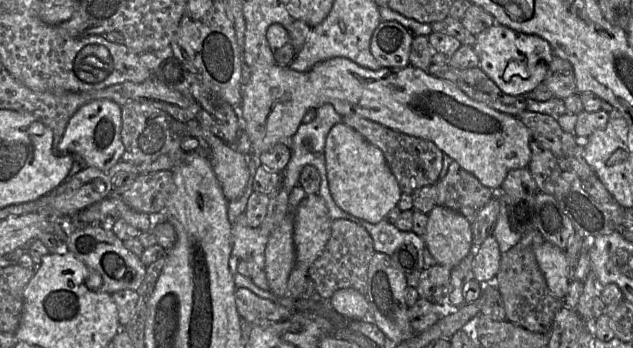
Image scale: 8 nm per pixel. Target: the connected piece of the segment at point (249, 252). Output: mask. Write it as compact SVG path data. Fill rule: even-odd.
M244 212L232 224L232 236L232 255L237 261L243 260L248 264L250 279L257 287L270 291L265 273L265 250L269 237L261 234L259 228L249 227Z

